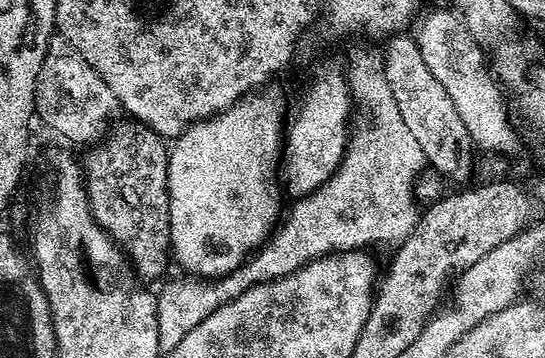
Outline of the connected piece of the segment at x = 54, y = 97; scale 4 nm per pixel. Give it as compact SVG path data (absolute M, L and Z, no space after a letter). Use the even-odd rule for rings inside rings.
M50 39L43 65L39 65L39 77L35 81L33 110L36 118L41 118L55 134L73 143L93 145L106 134L114 118L113 107L115 111L113 94L111 89L107 89L103 77L99 77L99 73L83 61L81 54L66 39Z

